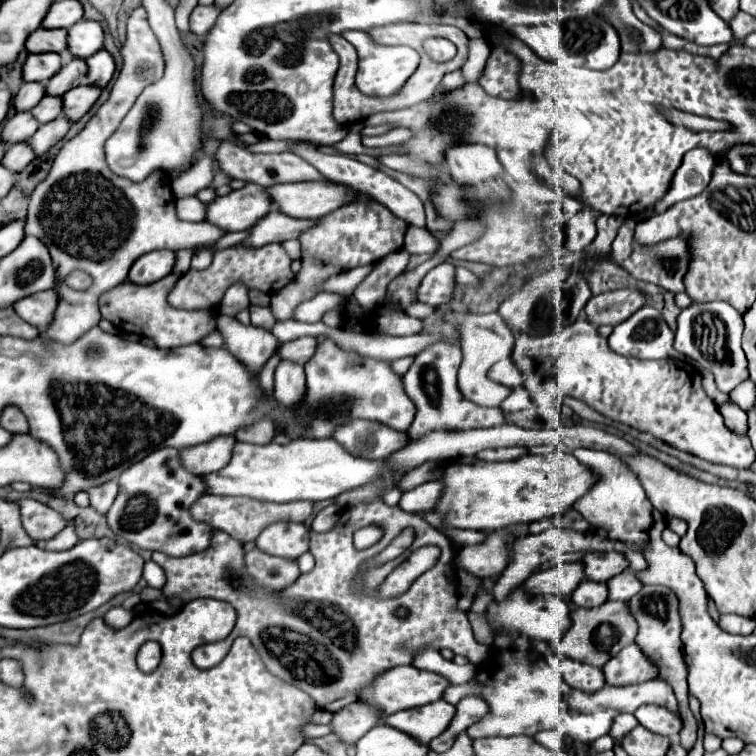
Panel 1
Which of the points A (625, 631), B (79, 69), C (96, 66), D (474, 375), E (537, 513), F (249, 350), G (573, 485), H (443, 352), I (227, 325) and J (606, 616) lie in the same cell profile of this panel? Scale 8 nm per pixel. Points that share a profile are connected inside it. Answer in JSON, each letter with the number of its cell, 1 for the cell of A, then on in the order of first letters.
{"A":1,"B":2,"C":3,"D":4,"E":5,"F":6,"G":5,"H":7,"I":6,"J":1}

